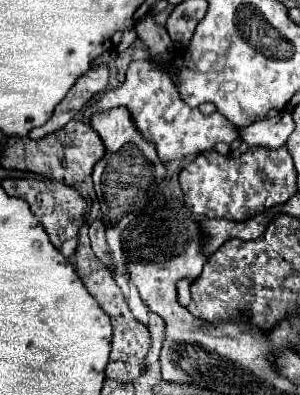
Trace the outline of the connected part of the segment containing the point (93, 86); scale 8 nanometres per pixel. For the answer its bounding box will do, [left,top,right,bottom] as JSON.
[28,64,110,140]

